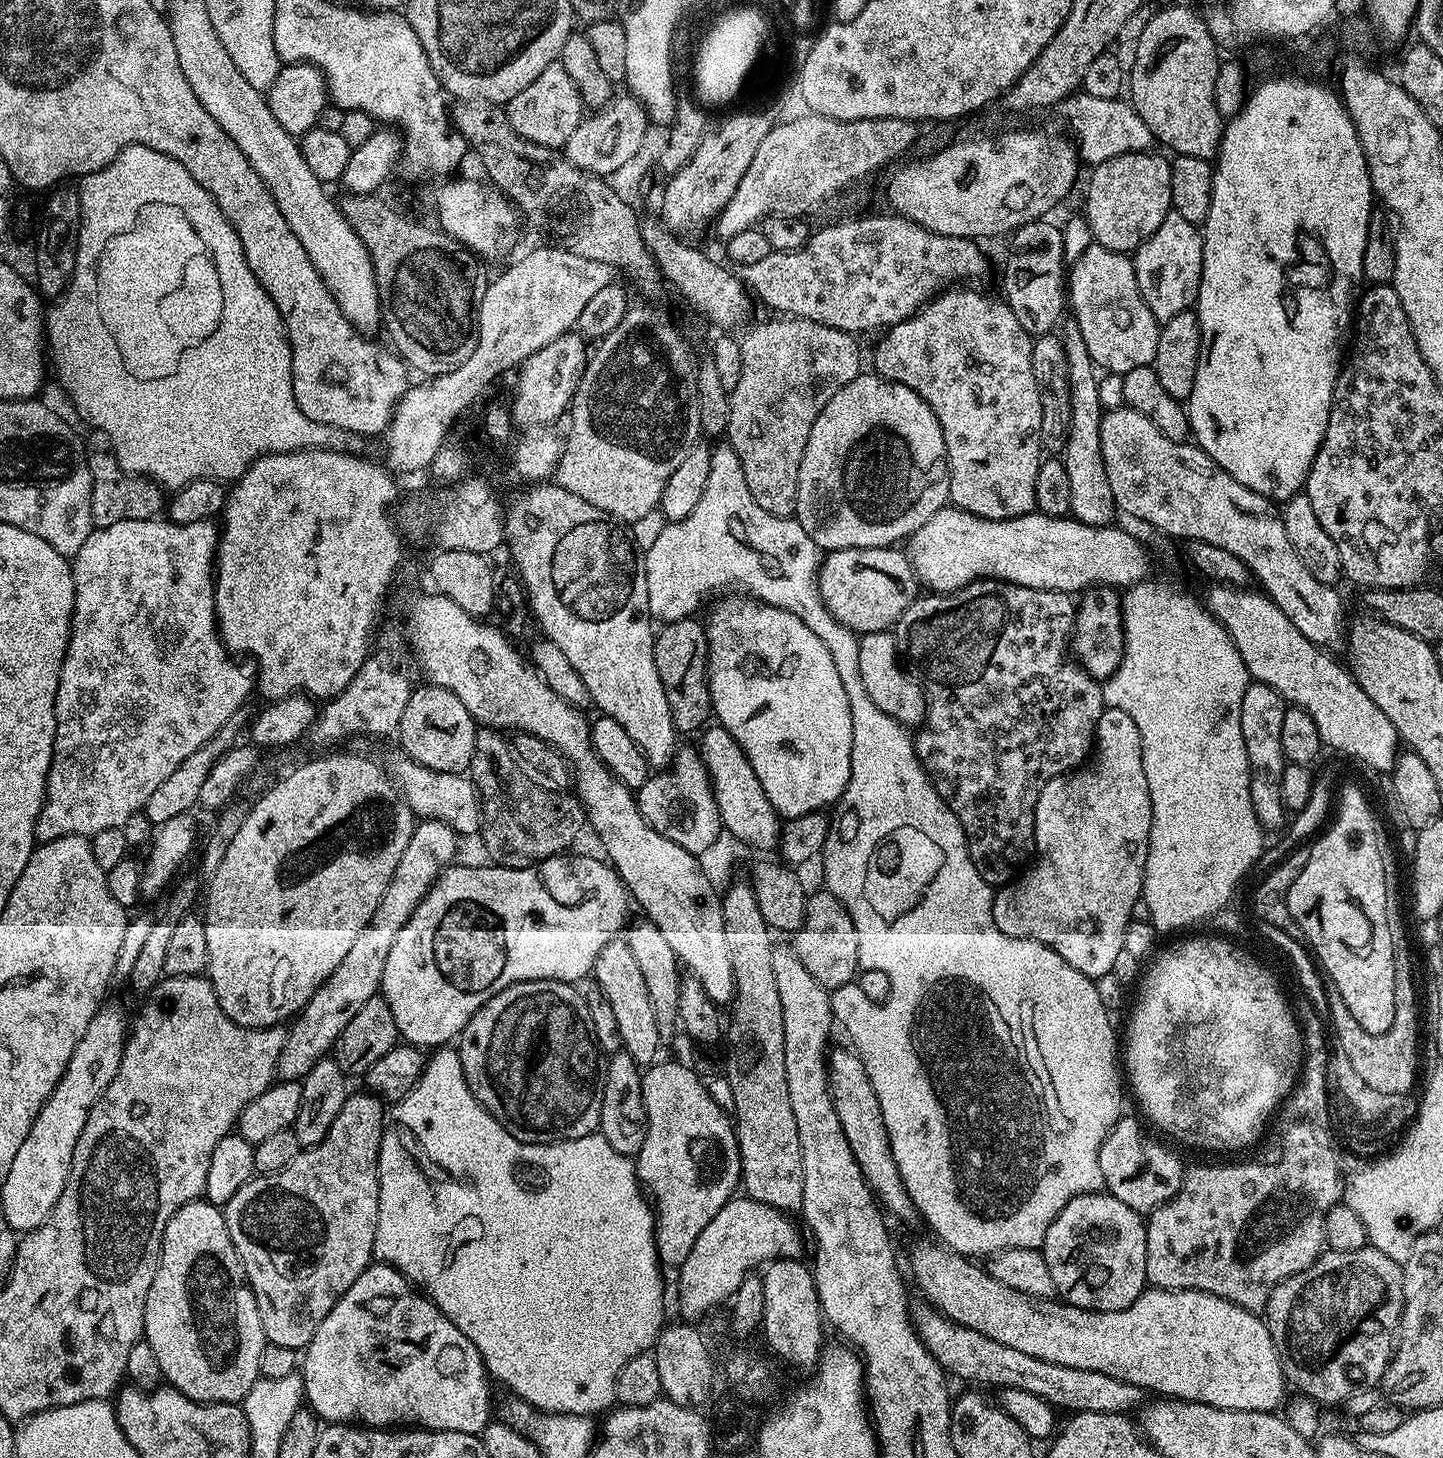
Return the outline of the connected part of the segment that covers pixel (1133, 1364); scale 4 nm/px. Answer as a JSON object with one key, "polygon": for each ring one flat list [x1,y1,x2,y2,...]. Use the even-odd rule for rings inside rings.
{"polygon":[[939,1242,916,1244,912,1248,912,1276,924,1291,923,1299,947,1320,978,1330,978,1334,986,1334,986,1338,994,1338,1002,1346,1017,1348,1022,1354,1030,1354,1030,1358,1042,1358,1042,1362,1054,1362,1058,1366,1098,1370,1098,1374,1110,1374,1149,1393,1156,1392,1152,1394,1160,1398,1189,1400,1226,1410,1242,1410,1247,1406,1251,1412,1270,1412,1277,1407,1278,1361,1267,1323,1257,1313,1248,1312,1226,1298,1193,1288,1149,1287,1128,1308,1117,1312,1089,1312,1056,1298,1010,1290,1010,1286,1002,1286,998,1278,976,1264,979,1263],[1244,1380,1248,1380,1248,1400,1244,1400]]}

